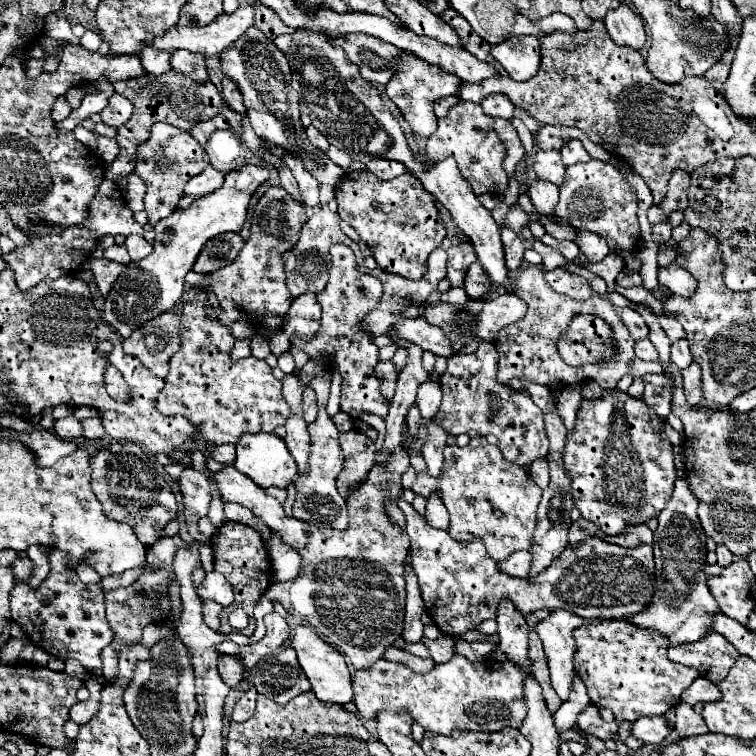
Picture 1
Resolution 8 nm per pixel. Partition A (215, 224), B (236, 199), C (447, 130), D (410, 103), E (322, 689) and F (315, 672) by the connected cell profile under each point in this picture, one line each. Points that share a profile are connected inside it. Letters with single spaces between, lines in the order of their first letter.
A B
C
D
E F

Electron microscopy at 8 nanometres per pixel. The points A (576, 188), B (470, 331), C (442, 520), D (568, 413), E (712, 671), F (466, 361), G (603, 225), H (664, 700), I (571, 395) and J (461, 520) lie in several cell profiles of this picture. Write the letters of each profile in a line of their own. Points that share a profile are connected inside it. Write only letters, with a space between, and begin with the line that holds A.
A G
B
C
D I
E
F
H
J

